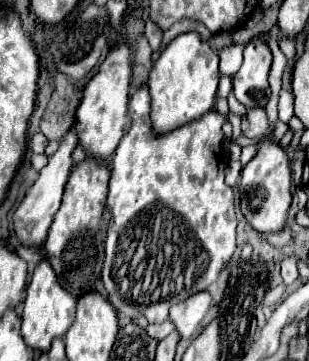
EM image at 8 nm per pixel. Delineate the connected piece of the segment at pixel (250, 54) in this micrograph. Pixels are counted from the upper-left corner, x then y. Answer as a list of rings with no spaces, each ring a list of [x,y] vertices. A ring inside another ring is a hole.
[[[251,40],[245,46],[245,58],[239,72],[233,76],[235,98],[247,108],[265,108],[269,102],[267,74],[271,68],[271,50],[261,40]]]

